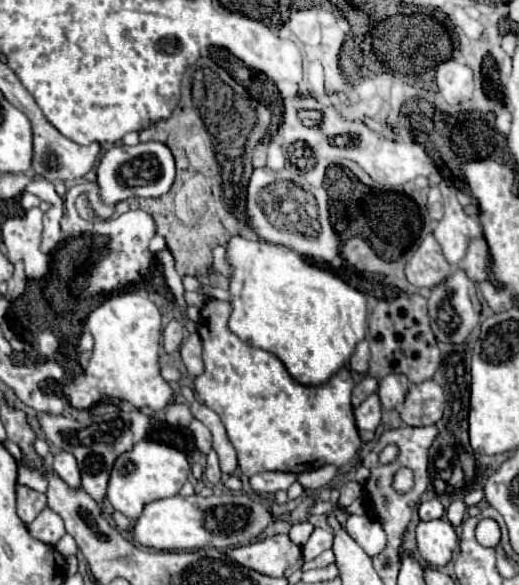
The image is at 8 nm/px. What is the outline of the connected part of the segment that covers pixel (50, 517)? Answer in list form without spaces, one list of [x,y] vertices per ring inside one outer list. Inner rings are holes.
[[[45,508],[29,526],[27,526],[29,534],[49,546],[55,546],[61,536],[65,534],[65,526],[61,522],[61,516],[49,508]]]

